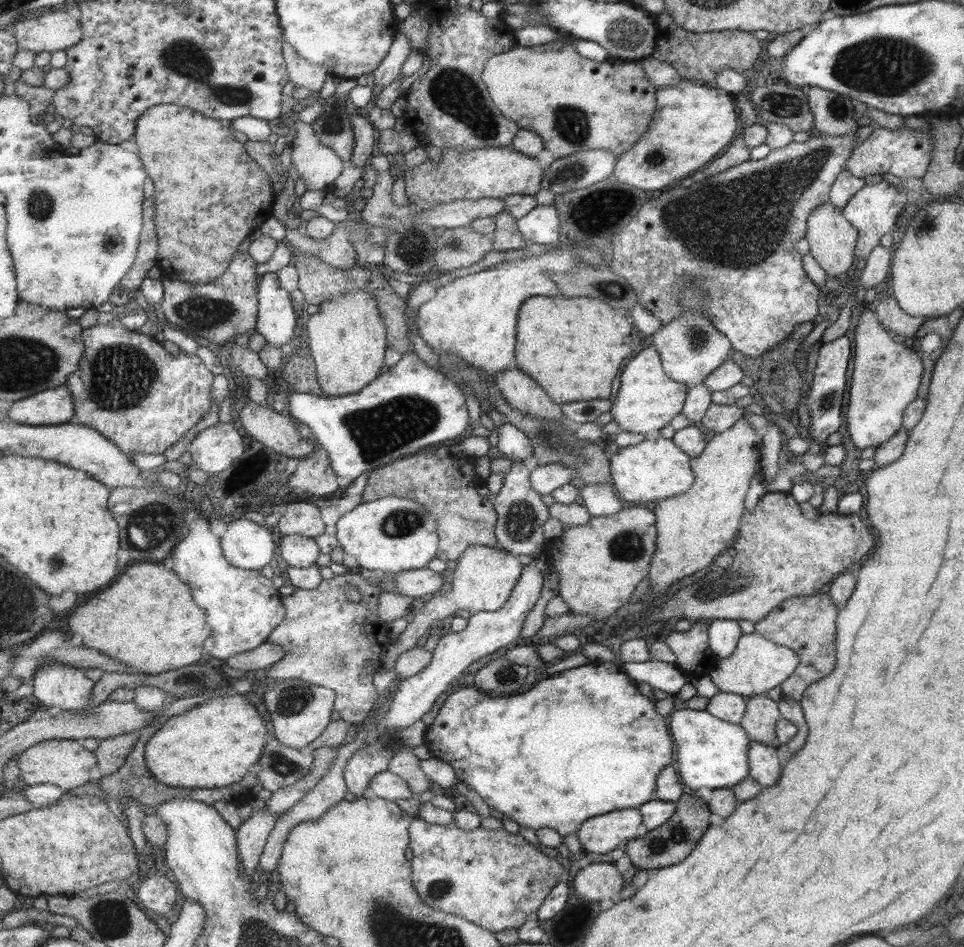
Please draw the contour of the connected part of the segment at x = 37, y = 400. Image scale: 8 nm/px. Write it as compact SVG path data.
M58 386L24 398L11 405L9 420L27 426L54 426L75 421L74 394L68 386Z

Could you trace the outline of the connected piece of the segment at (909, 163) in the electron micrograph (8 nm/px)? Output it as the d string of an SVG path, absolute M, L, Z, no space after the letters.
M876 126L874 131L853 148L845 163L845 170L859 178L875 174L892 174L900 180L905 178L923 178L932 160L932 138L922 129L899 127L889 130Z

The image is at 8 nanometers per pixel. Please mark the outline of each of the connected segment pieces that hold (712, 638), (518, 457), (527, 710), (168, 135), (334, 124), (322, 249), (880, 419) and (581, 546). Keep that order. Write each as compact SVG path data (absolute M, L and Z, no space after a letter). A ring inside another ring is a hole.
M712 619L707 628L710 652L716 660L729 656L742 636L740 624L734 620Z
M505 423L498 429L498 449L513 463L526 462L533 458L533 444L531 440L513 424Z
M593 662L593 664L581 665L563 672L561 676L547 678L541 684L537 684L533 690L519 694L519 696L511 696L511 698L491 698L487 692L471 690L471 686L459 692L455 691L448 696L435 722L428 727L424 743L431 749L433 756L444 760L454 768L458 781L468 784L491 809L498 810L520 826L534 831L552 828L561 836L578 833L583 823L590 818L614 810L637 809L639 804L651 800L651 792L655 790L658 774L671 762L671 756L673 756L673 744L667 734L665 720L661 715L657 716L653 710L653 704L649 704L649 700L637 692L636 684L631 682L629 675L619 672L619 669L613 662L601 662L601 664Z
M176 104L147 109L138 120L134 140L139 144L139 154L149 176L157 184L155 204L159 210L157 222L158 236L161 238L157 266L162 277L199 285L215 282L230 268L235 255L239 253L239 246L261 228L261 224L273 218L276 192L271 177L247 154L245 144L241 144L230 132L228 122L209 118L199 111Z
M355 79L341 80L332 96L321 102L322 114L311 123L325 146L333 149L344 161L350 162L356 147L356 136L350 121L348 93L356 86Z
M348 221L337 224L333 234L323 240L313 239L307 234L301 234L296 228L287 226L285 237L296 253L315 255L341 270L352 269L353 272L357 265L362 265L348 231Z
M861 302L867 307L858 313L858 321L855 325L853 334L853 346L855 353L853 354L853 370L849 375L851 383L849 384L849 398L847 412L845 412L845 426L847 433L851 437L851 442L856 449L862 451L865 448L877 448L883 445L883 442L890 441L894 434L901 429L901 416L905 406L909 404L909 400L915 398L915 390L918 390L919 380L922 380L922 362L919 360L913 349L905 347L897 340L893 342L893 338L889 336L887 329L879 322L877 314L873 312L872 305Z
M624 505L619 512L611 516L594 516L585 526L572 525L558 537L559 541L555 541L553 545L548 544L543 555L551 562L549 569L553 568L559 573L560 596L567 604L570 604L571 612L590 616L593 624L593 622L607 618L616 608L630 600L629 597L635 590L637 582L641 582L650 570L651 558L654 557L653 550L657 549L655 527L655 516L648 509Z

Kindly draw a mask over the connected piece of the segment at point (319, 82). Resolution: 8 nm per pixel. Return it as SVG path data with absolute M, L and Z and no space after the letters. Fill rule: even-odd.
M285 40L283 46L290 82L319 93L325 84L325 78L330 76L327 68L307 60L289 41Z

